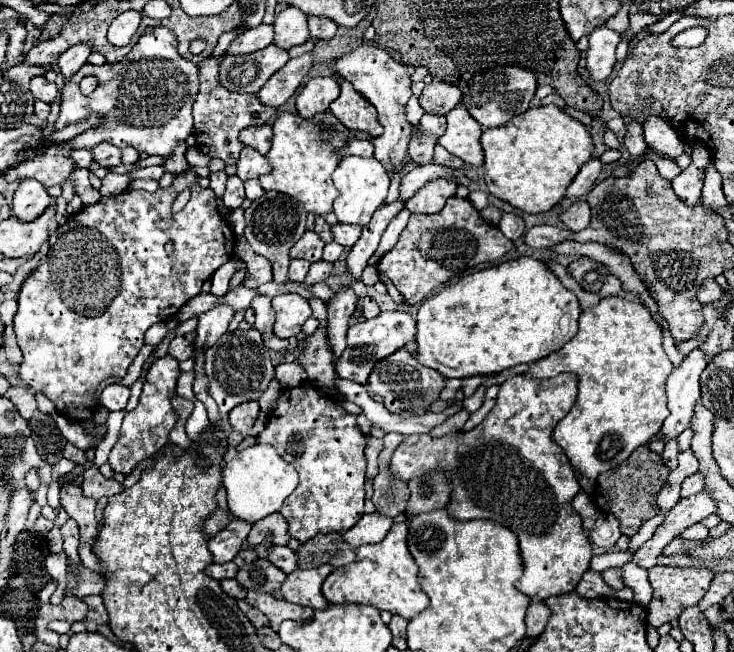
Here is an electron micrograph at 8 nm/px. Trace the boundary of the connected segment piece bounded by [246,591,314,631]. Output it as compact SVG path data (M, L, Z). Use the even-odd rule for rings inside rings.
M248 591L246 603L256 607L256 609L260 609L270 619L270 627L274 631L278 631L280 623L286 621L286 619L308 621L312 617L312 613L314 613L314 609L302 607L302 605L294 605L290 601L284 601L284 599L272 599L272 595L258 593L258 591Z

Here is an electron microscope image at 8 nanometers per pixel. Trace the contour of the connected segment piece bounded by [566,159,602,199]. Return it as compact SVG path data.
M590 159L584 163L584 167L580 169L580 173L576 175L576 179L572 181L572 185L568 187L568 193L566 197L570 199L578 199L578 197L584 197L598 181L598 175L600 175L600 169L602 169L602 161L600 159Z

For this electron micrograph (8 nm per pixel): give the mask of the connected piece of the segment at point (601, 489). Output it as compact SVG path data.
M646 445L636 449L622 465L610 469L598 477L596 503L604 513L612 513L620 521L620 531L628 537L636 535L640 525L658 513L656 495L668 479L668 469L658 453L652 453Z

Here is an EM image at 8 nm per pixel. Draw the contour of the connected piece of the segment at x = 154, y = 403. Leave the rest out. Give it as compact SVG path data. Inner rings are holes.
M166 355L162 359L156 359L152 363L152 367L150 367L150 371L146 375L146 383L144 383L140 401L138 401L134 411L126 413L126 417L122 421L122 427L120 427L118 441L110 451L108 463L110 463L112 471L128 475L128 473L132 473L134 467L138 467L138 463L152 457L152 453L156 453L162 445L168 443L168 435L170 435L170 431L172 431L172 427L176 423L176 413L172 409L170 399L172 399L172 395L176 391L178 375L180 375L178 361L172 359L170 355Z

